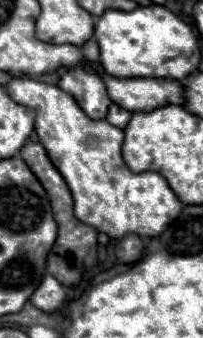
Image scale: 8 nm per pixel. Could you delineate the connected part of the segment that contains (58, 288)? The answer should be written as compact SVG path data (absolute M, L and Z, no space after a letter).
M50 275L44 277L44 283L40 283L40 287L34 291L32 299L34 307L38 307L40 311L44 313L54 313L58 311L64 301L66 301L66 293L64 293L64 287Z

